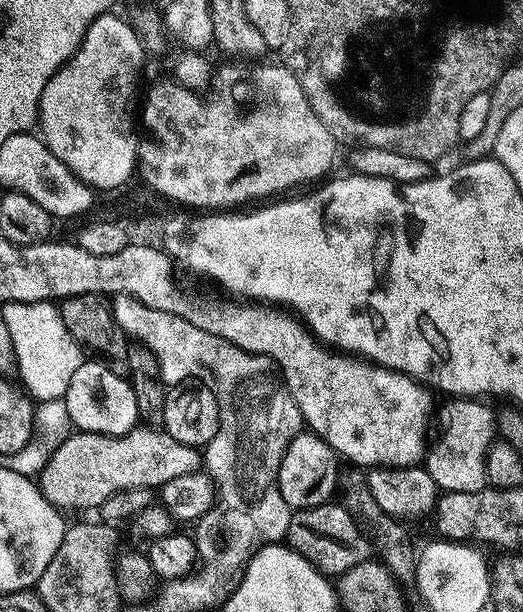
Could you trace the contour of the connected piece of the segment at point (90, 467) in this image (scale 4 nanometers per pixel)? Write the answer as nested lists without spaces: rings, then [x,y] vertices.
[[[136,427],[119,437],[109,437],[104,433],[83,433],[74,431],[58,450],[48,459],[36,484],[44,496],[53,503],[59,511],[66,509],[97,510],[113,493],[125,489],[148,489],[164,486],[169,480],[190,472],[199,472],[203,468],[204,457],[195,446],[185,445],[172,435],[168,435],[158,427]]]

